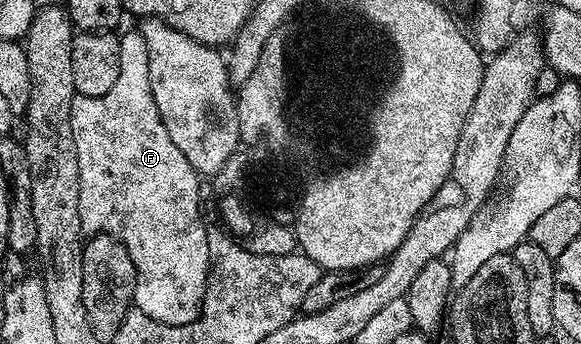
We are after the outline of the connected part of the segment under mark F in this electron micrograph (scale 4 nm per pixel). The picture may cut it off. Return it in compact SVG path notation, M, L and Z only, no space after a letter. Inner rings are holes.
M142 31L119 36L121 74L113 90L100 96L76 95L71 103L73 146L77 150L79 171L79 226L84 233L115 236L129 250L135 267L134 307L159 324L181 326L193 322L203 306L211 255L207 245L208 225L199 213L200 173L189 166L189 158L173 146L165 130L149 82L149 50L145 50Z

